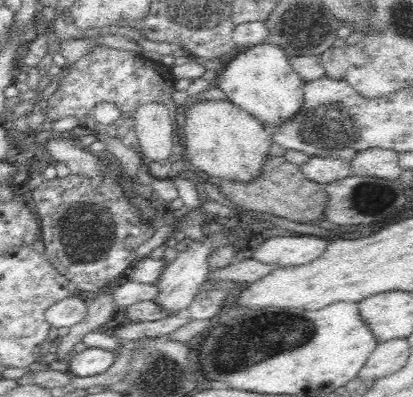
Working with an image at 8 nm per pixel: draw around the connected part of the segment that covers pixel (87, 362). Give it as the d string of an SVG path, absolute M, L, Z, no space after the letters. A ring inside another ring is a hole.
M84 348L81 353L71 355L66 364L73 377L93 377L108 371L115 358L116 353L105 348Z

